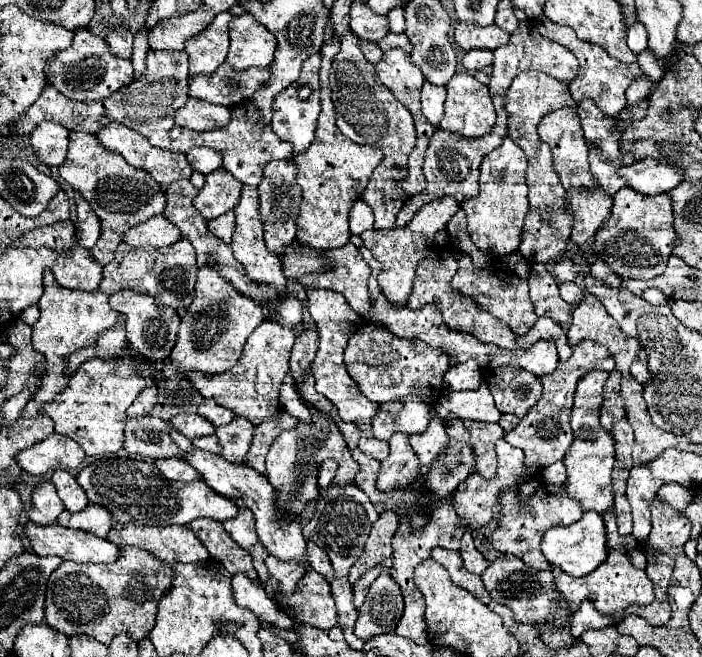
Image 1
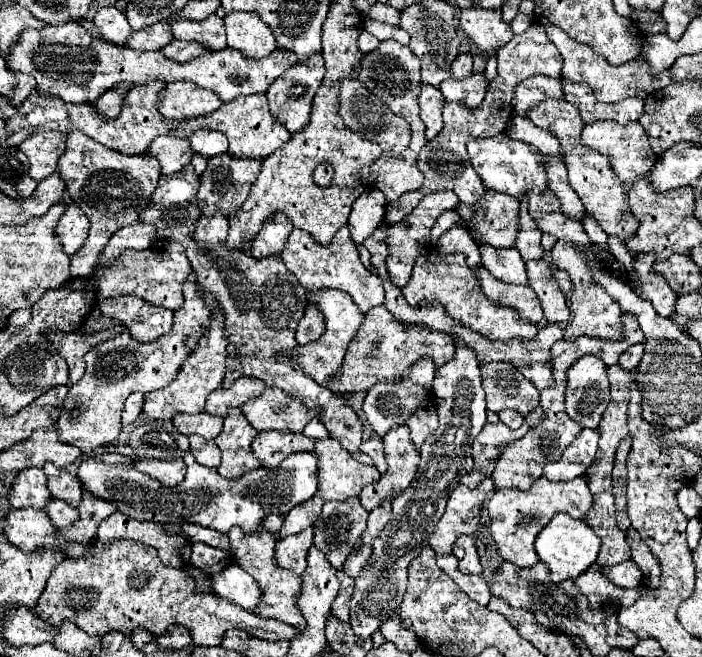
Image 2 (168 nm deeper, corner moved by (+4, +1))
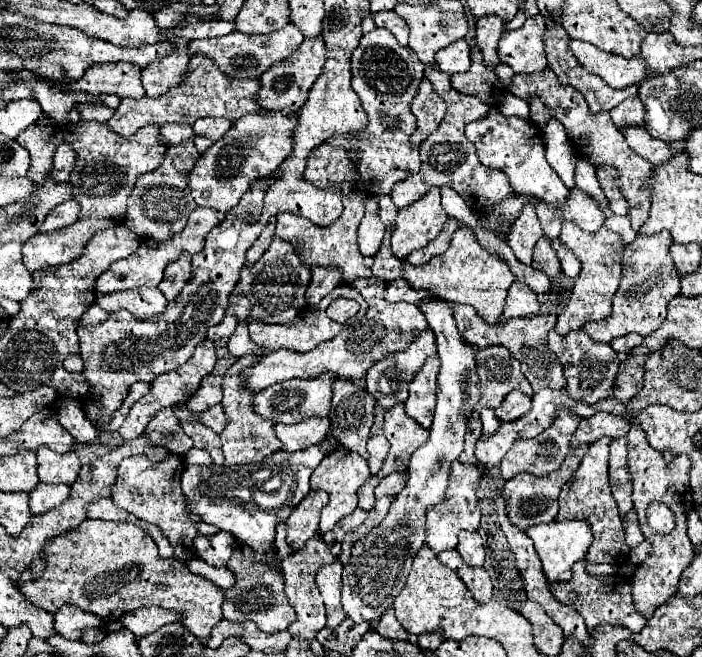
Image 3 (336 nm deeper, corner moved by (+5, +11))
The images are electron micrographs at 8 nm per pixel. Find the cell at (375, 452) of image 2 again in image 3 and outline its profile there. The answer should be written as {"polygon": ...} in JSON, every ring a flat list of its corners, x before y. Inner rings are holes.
{"polygon":[[374,436,368,440,368,466,370,466,370,472,376,474,382,466,382,460,386,458,388,454,388,440,384,436]]}

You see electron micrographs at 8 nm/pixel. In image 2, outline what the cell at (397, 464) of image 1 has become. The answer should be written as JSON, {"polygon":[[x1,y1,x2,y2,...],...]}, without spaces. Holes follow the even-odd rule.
{"polygon":[[395,426,385,436,385,458,387,472,381,474,377,482,365,486,359,494,359,500,365,510,381,506,385,500,395,500,407,486,413,482,419,466,419,452,415,450,407,426]]}

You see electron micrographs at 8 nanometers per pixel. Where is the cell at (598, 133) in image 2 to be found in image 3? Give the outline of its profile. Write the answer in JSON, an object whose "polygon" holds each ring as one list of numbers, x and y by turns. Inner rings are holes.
{"polygon":[[634,96,630,100,624,100,616,108,612,108,610,118,618,130,624,130,628,126,644,126,644,106,640,98]]}

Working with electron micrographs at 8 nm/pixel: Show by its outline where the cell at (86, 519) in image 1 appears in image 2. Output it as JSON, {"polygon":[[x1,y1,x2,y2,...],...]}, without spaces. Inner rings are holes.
{"polygon":[[53,498,47,506,45,506,45,512,47,516,51,518,51,522,59,528,59,530,65,530,69,526,73,526,79,518,79,510,77,508,71,508,67,506,63,500,57,500]]}

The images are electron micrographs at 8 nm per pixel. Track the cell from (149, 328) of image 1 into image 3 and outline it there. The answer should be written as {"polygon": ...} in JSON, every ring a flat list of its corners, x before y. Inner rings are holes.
{"polygon":[[142,286,126,292,102,294,96,298,96,304,106,312,116,312,120,308,126,308,138,320,146,320,146,318,152,318,154,314,160,314,168,306,168,300,158,288]]}

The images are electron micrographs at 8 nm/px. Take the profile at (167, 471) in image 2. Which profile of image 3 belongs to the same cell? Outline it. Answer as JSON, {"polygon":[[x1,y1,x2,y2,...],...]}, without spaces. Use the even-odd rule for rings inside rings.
{"polygon":[[176,454,168,456,162,464,154,466,150,460,146,460,146,456,130,456,126,460,120,462,118,466,118,474,116,474,116,482,112,488,112,500,132,512,134,516,138,516,140,520,146,520,150,524,156,524,164,536,170,540,172,548,174,548,174,560,178,560,180,564,186,564,186,560,196,558,196,548,194,548,194,538,198,536,196,526,202,522,200,516,194,516,192,512,186,512,186,500,182,496,182,488,180,488,180,476,184,472,184,460]]}

